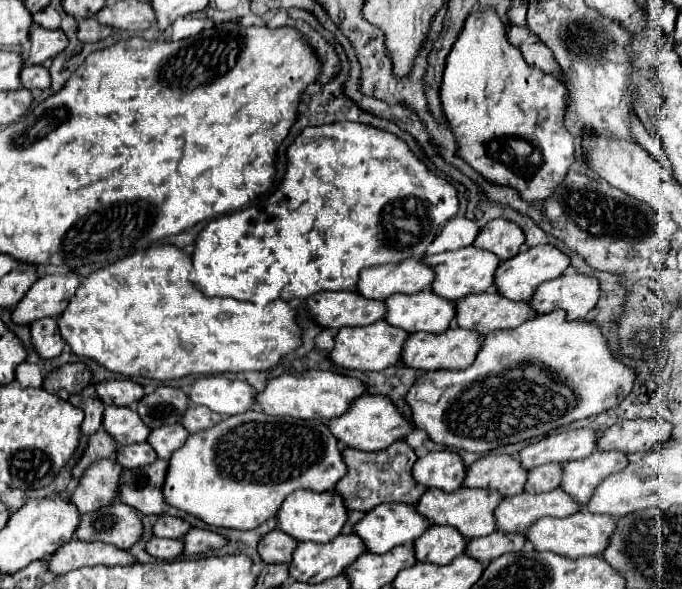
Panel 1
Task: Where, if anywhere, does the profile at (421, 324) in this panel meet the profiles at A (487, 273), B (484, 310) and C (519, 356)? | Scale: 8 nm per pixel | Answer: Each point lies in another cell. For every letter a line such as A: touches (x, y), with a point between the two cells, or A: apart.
A: touches (440, 297)
B: touches (453, 313)
C: apart

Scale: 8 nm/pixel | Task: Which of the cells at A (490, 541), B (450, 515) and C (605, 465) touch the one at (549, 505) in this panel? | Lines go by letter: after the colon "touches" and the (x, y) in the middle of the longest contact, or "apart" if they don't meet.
A: touches (509, 532)
B: touches (493, 511)
C: touches (570, 496)

